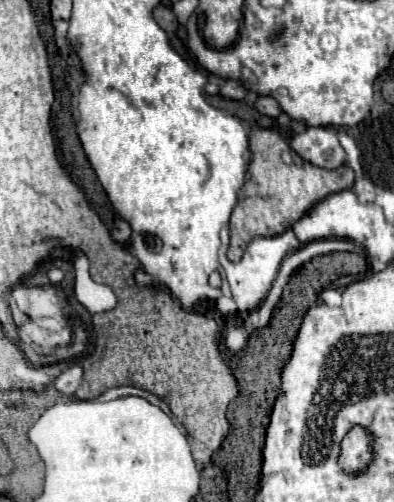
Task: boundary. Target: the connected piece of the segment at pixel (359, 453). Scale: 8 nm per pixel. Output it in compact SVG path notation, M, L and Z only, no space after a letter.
M354 427L342 441L342 453L340 453L340 465L348 473L362 471L368 461L372 459L370 455L370 441L372 437L366 433L362 427Z

